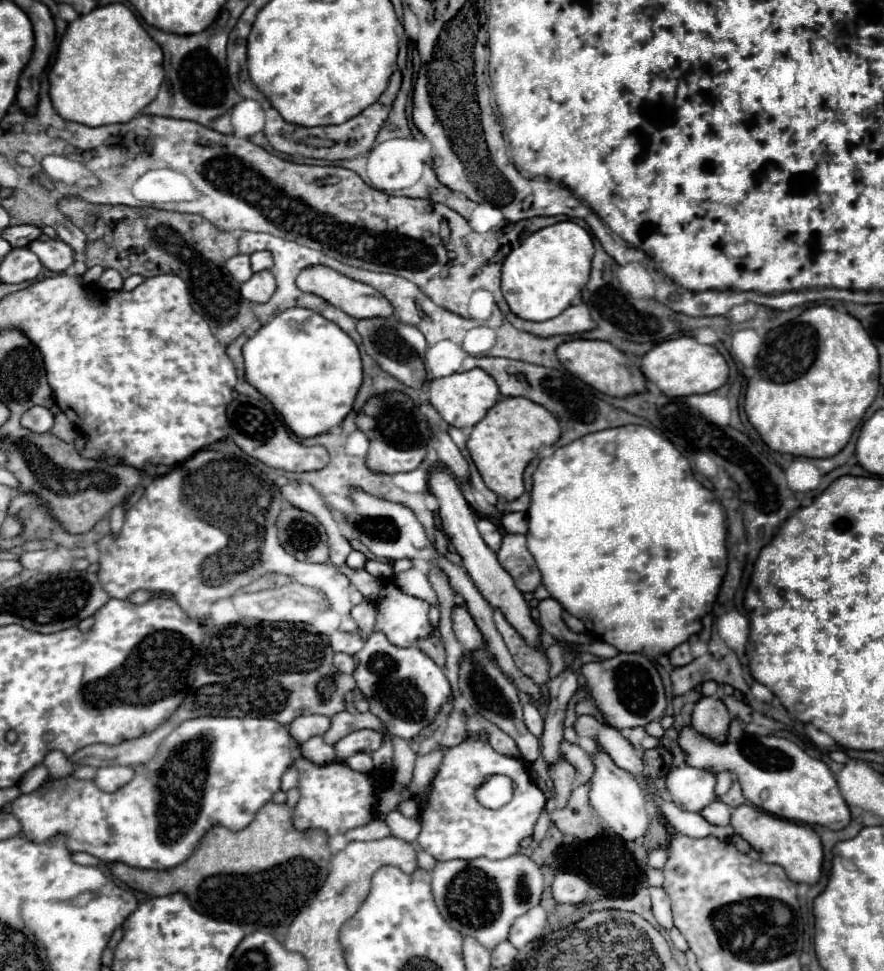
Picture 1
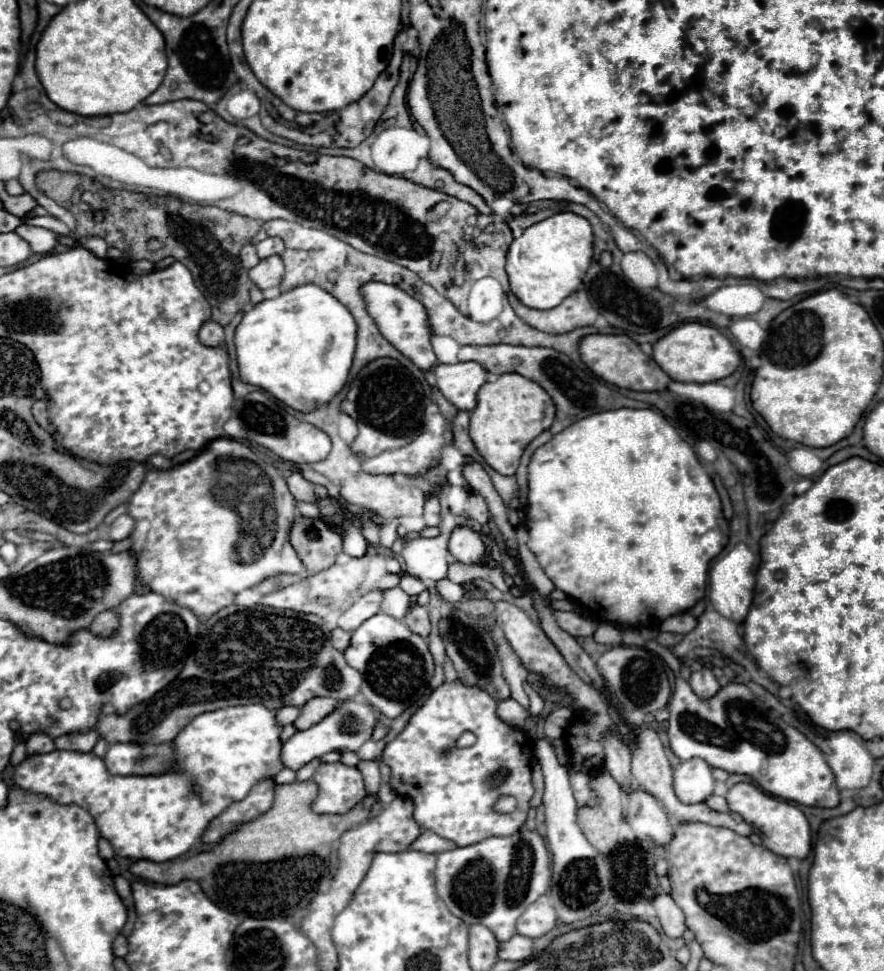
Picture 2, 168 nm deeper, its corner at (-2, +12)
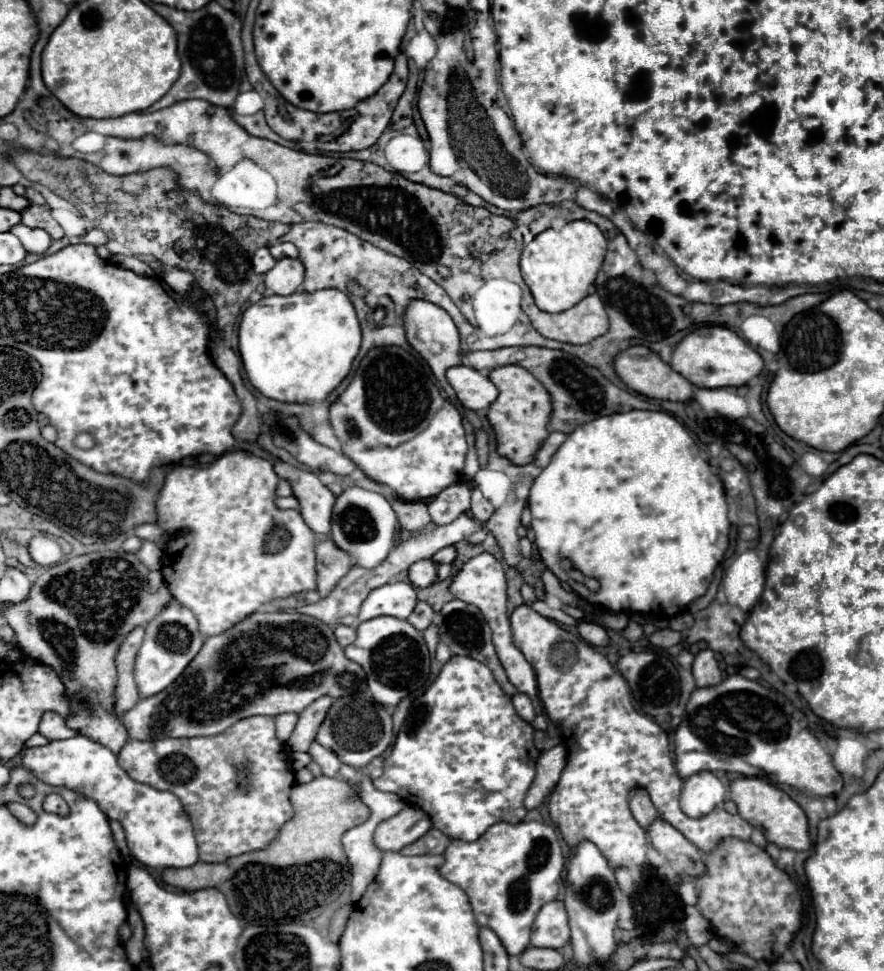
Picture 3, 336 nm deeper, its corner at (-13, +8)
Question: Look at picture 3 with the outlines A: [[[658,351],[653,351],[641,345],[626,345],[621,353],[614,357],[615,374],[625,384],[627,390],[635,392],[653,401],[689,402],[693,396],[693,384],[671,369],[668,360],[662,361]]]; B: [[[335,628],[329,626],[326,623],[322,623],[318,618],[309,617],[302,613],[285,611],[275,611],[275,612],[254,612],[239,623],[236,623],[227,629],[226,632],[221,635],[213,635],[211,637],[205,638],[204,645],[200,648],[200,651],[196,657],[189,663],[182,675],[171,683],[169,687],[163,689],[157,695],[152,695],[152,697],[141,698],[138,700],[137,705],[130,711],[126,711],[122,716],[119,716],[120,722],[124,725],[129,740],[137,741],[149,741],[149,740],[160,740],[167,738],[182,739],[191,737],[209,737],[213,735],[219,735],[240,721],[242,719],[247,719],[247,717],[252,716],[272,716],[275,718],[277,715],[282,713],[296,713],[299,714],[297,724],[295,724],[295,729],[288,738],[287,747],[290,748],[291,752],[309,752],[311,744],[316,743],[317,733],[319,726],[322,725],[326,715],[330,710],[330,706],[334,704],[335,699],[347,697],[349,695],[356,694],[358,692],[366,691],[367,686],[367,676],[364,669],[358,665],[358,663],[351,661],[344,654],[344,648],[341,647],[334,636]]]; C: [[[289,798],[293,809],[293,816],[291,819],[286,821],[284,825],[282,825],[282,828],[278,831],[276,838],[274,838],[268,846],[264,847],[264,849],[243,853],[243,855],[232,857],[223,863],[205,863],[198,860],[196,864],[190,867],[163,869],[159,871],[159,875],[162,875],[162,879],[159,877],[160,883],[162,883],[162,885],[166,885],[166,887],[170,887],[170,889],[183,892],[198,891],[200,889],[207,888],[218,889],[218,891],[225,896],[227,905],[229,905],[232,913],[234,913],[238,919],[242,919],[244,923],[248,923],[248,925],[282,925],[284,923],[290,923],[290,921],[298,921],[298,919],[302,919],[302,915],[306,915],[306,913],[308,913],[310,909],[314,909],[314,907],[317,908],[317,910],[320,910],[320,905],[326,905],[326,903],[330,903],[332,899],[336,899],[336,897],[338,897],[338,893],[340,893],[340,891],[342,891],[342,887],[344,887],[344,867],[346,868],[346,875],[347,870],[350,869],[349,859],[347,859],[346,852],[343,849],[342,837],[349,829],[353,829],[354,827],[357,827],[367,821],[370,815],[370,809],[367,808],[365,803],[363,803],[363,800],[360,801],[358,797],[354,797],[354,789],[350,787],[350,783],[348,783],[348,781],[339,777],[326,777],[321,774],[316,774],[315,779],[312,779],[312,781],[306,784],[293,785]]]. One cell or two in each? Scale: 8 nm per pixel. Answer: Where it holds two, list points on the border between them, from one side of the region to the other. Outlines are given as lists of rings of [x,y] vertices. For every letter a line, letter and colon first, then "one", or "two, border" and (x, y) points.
A: one
B: two, border (334, 699), (328, 695), (319, 696), (299, 714)
C: one

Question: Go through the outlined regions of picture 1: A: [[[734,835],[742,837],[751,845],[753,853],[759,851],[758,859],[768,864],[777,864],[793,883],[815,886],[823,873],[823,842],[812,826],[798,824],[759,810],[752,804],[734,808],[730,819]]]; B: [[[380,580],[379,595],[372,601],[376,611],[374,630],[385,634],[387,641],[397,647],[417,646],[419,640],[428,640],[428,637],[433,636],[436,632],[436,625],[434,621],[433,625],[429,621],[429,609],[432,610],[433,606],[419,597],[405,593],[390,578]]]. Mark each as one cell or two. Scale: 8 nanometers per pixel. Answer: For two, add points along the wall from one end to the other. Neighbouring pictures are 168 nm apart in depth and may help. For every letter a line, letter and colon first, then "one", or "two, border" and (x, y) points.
A: one
B: one

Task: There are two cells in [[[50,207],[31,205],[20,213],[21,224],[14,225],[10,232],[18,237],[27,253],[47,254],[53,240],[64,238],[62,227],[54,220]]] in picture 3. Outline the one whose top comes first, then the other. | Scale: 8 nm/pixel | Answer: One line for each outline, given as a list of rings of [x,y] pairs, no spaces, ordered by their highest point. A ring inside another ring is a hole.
[[[30,204],[28,209],[20,213],[21,224],[26,227],[44,229],[53,240],[63,239],[65,233],[50,212],[48,206]]]
[[[19,224],[14,225],[14,227],[10,229],[10,232],[15,235],[15,237],[18,237],[27,253],[36,253],[39,257],[47,254],[48,249],[50,249],[53,243],[52,237],[50,237],[44,229],[31,228]]]

